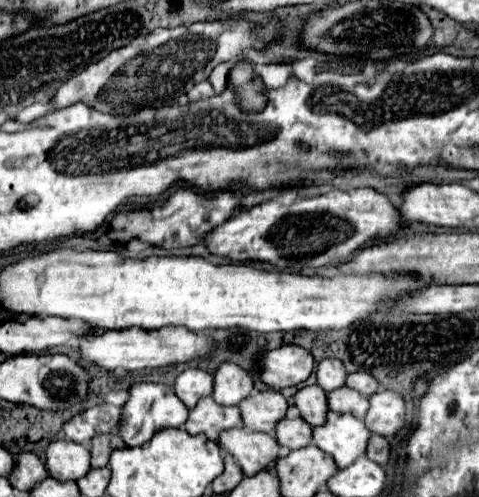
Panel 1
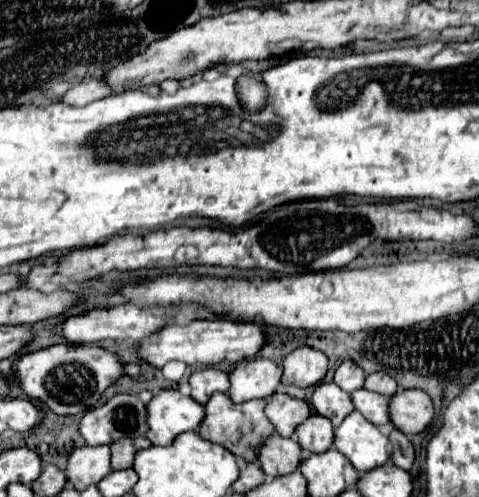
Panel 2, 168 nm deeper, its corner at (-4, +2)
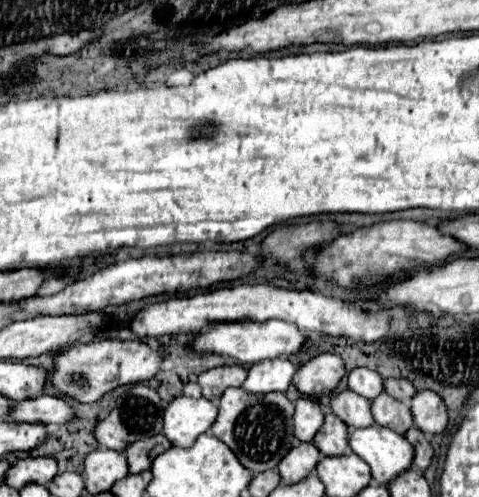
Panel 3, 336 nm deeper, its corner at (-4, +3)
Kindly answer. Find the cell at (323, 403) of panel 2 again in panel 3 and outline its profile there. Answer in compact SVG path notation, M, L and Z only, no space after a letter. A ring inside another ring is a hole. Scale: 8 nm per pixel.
M352 390L336 394L332 398L332 410L350 428L366 428L366 426L376 424L374 418L370 416L370 400L362 398L360 394Z

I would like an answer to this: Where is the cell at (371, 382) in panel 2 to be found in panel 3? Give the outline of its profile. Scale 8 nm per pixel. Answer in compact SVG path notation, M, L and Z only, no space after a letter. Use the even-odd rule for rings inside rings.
M390 378L384 382L384 386L386 386L386 394L390 394L402 402L410 402L412 396L416 394L416 388L412 386L410 380L392 380Z

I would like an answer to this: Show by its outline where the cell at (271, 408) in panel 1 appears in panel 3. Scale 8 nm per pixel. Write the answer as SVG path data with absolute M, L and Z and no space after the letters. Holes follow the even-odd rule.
M300 398L296 402L296 414L294 414L294 430L296 438L302 442L312 442L316 432L322 428L324 414L316 400L312 398Z

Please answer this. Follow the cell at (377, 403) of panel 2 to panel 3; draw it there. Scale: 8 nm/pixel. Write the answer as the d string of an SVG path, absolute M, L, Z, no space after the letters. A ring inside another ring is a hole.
M382 394L372 400L372 414L376 424L386 426L398 434L406 434L414 426L410 406L388 394Z

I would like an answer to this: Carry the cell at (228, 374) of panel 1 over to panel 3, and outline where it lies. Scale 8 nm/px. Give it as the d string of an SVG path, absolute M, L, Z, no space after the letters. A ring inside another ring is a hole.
M274 358L264 360L248 370L248 378L244 382L244 390L252 394L266 394L266 392L286 392L292 384L292 376L296 366L288 358Z

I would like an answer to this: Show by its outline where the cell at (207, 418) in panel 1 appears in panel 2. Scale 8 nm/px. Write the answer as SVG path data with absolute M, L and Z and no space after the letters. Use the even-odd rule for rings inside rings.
M214 393L210 397L210 401L206 403L206 415L200 423L198 433L202 435L202 439L214 441L226 449L230 449L238 459L242 461L252 461L256 457L256 447L274 433L274 427L270 425L270 421L264 415L264 405L266 399L250 399L246 403L232 403L228 399L226 393Z

